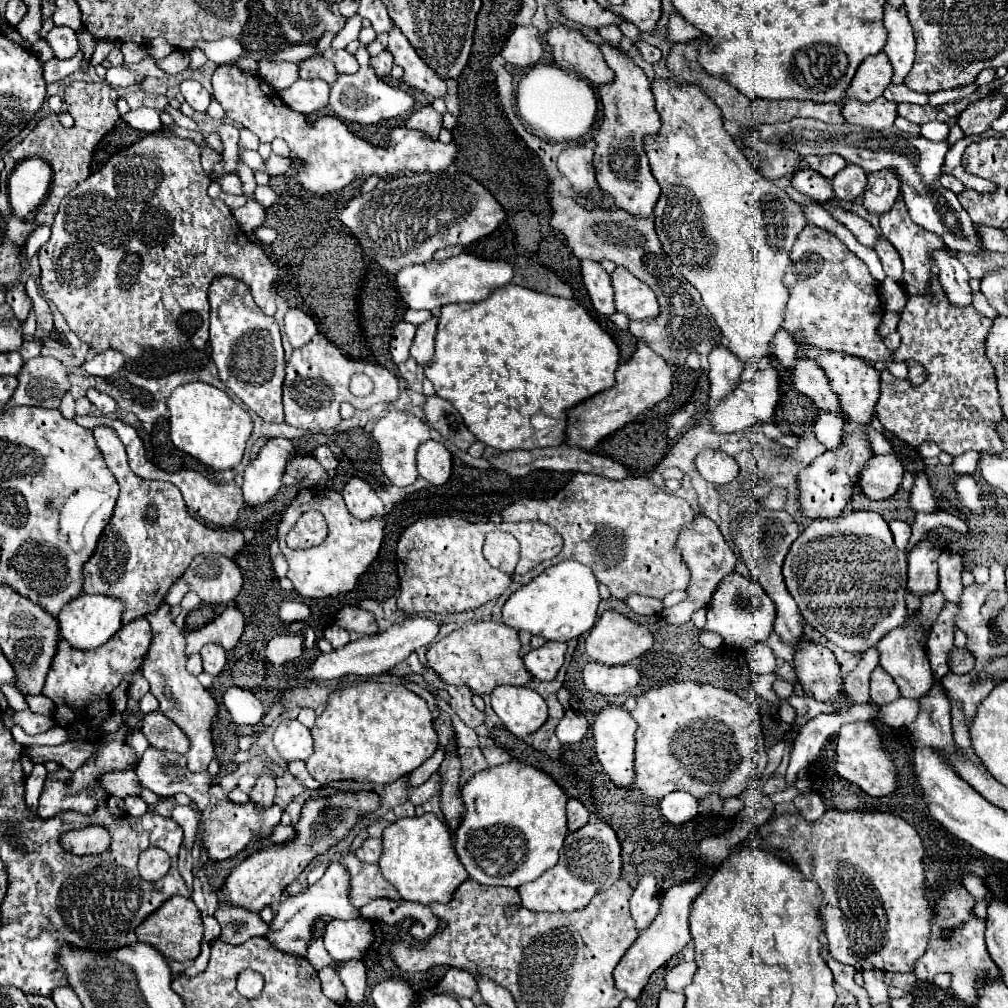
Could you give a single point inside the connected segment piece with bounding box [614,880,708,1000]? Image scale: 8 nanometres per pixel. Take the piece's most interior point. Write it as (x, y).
(668, 934)

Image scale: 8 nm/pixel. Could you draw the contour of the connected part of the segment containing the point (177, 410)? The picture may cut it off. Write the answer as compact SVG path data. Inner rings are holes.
M204 382L182 384L166 398L166 406L170 410L170 438L176 448L214 470L228 470L240 464L246 440L252 434L252 418L224 390Z

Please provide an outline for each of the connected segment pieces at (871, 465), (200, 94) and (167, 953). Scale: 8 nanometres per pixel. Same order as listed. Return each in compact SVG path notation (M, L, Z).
M872 456L858 474L858 486L870 500L888 500L904 476L902 462L892 456Z
M184 80L184 82L180 84L180 92L182 92L182 96L186 98L186 102L188 102L196 112L202 112L202 114L204 114L204 112L208 110L212 96L210 96L210 92L204 90L196 80Z
M172 896L166 900L150 918L146 918L138 930L136 936L140 942L154 946L166 960L176 960L176 962L188 962L194 960L200 954L200 942L202 942L202 918L192 902L192 898L184 896Z

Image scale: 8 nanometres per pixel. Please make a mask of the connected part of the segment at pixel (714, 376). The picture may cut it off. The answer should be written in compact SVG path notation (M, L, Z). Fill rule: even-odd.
M714 346L708 354L708 380L710 380L710 402L716 404L734 386L740 384L740 374L744 370L744 364L726 348L726 346Z

